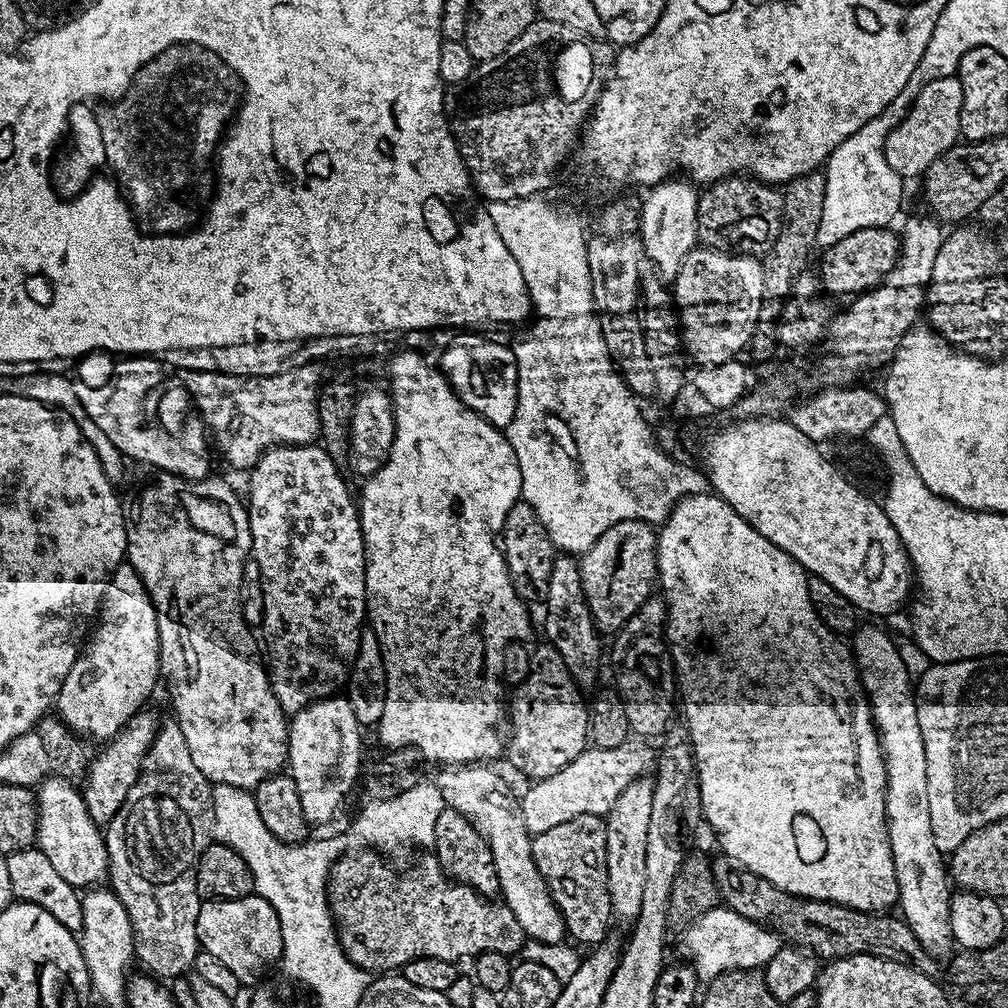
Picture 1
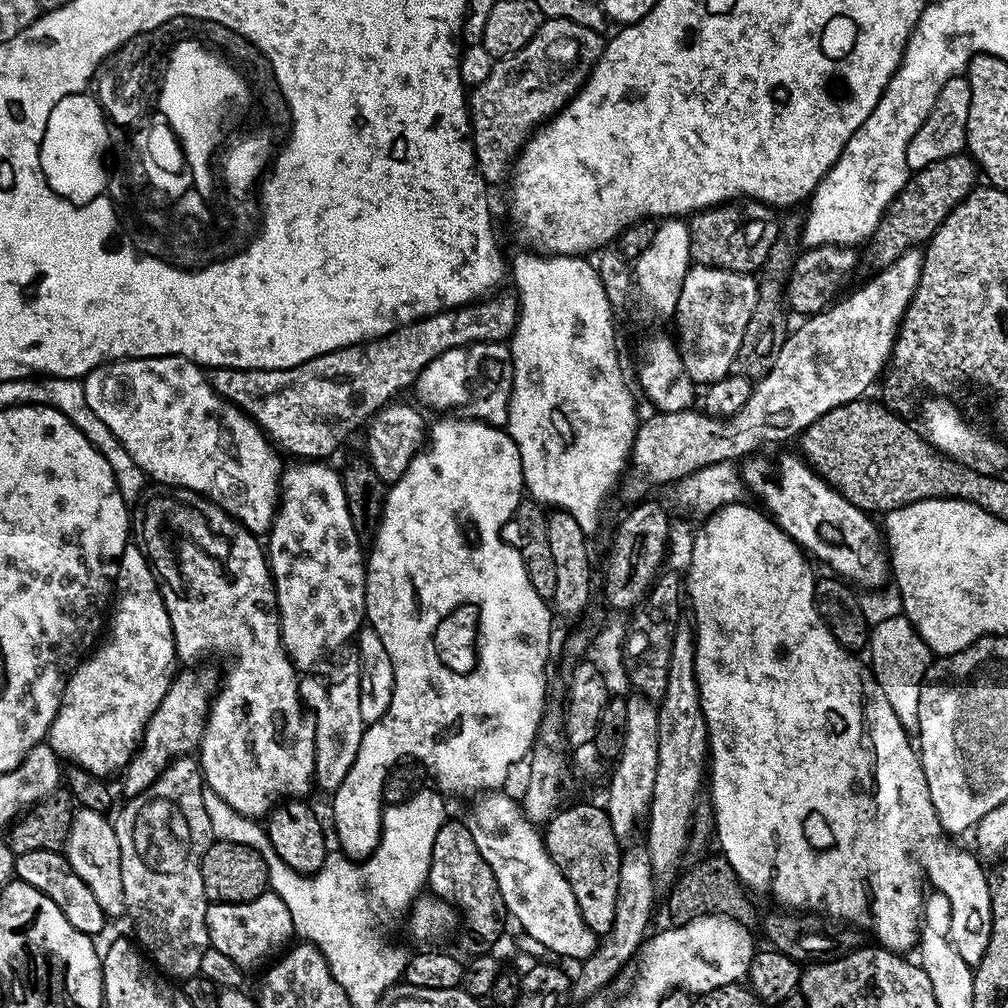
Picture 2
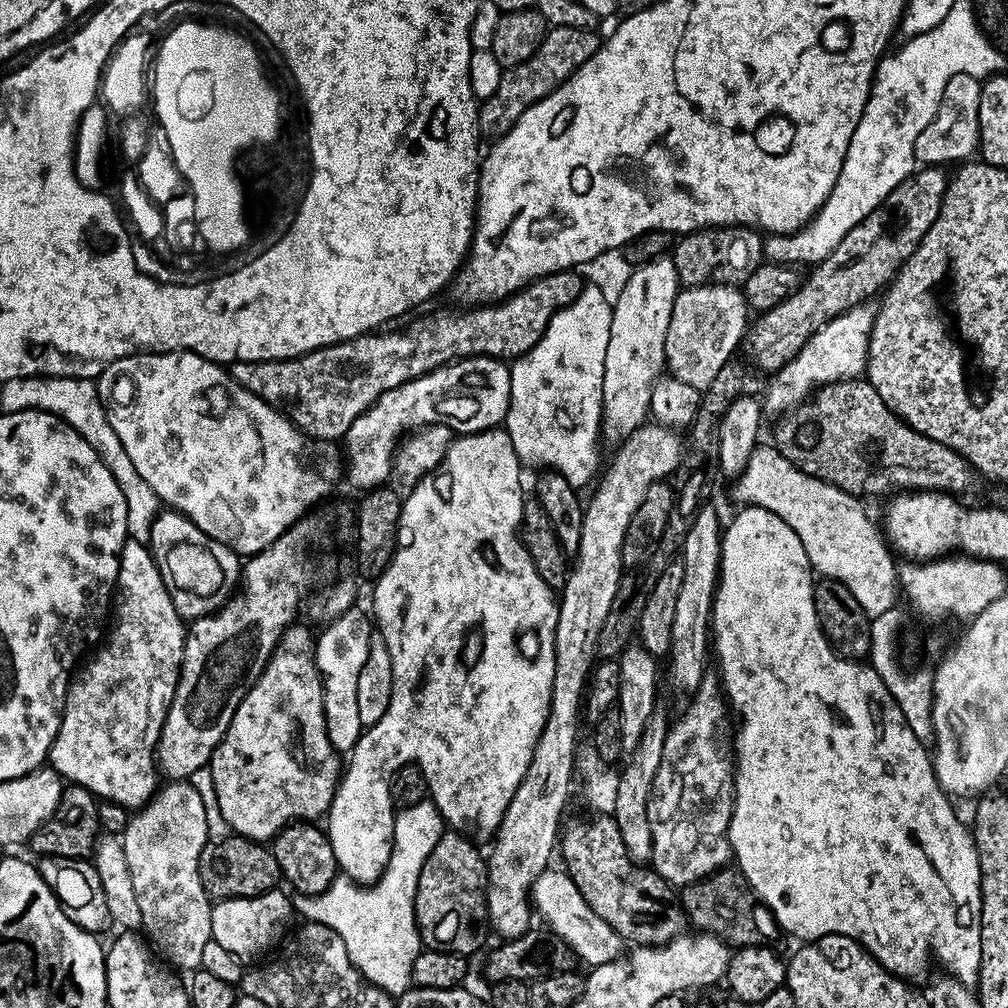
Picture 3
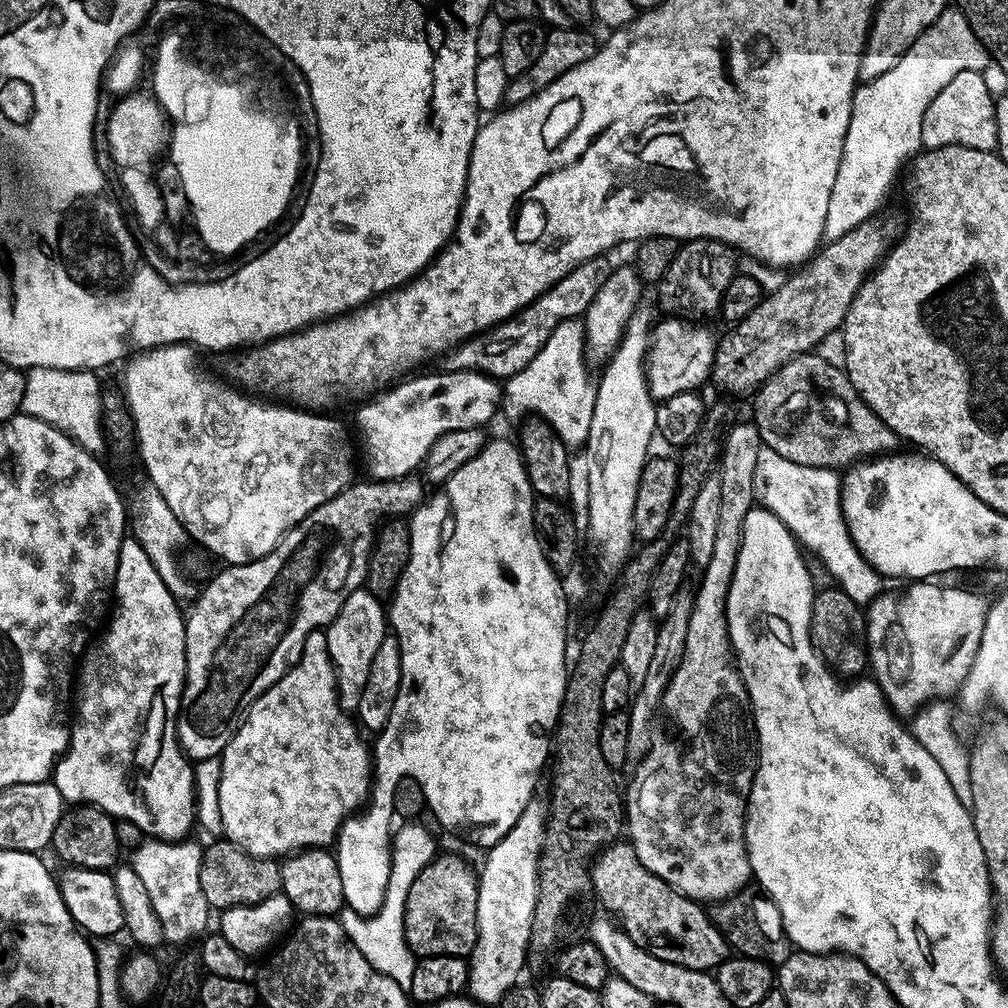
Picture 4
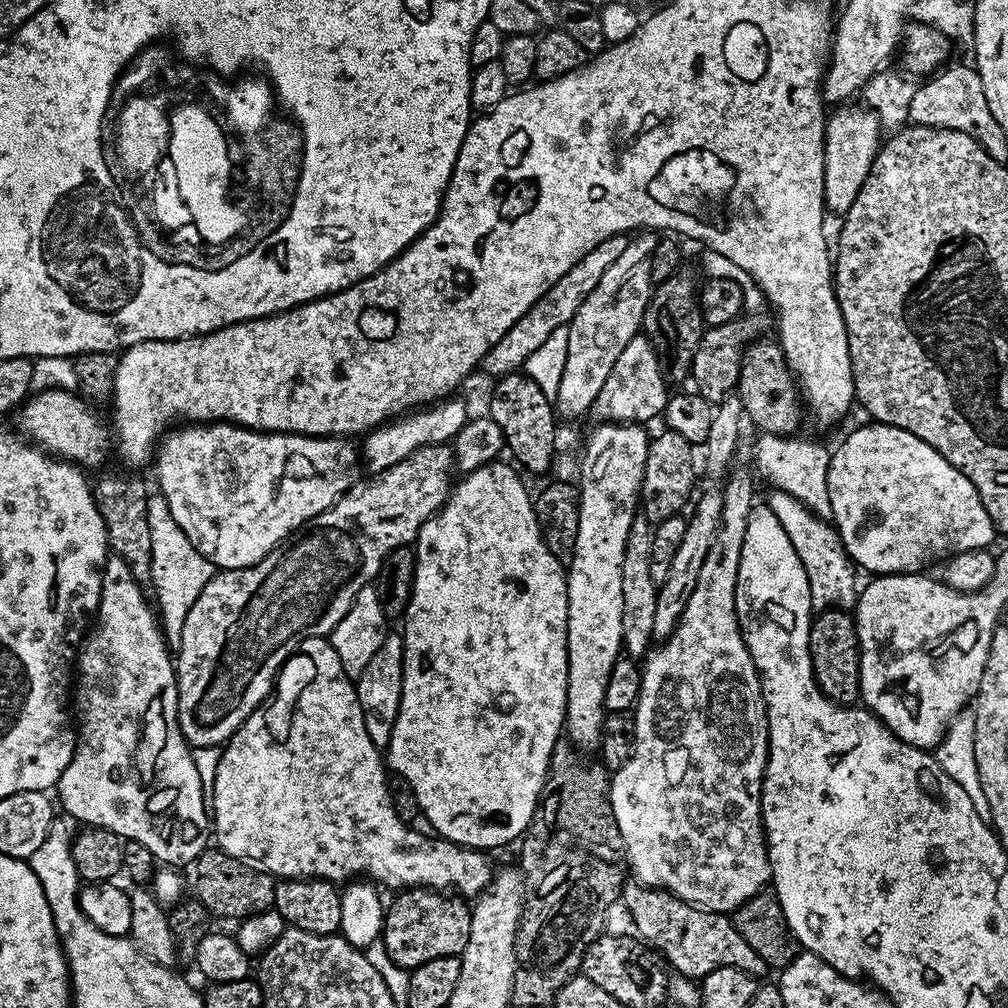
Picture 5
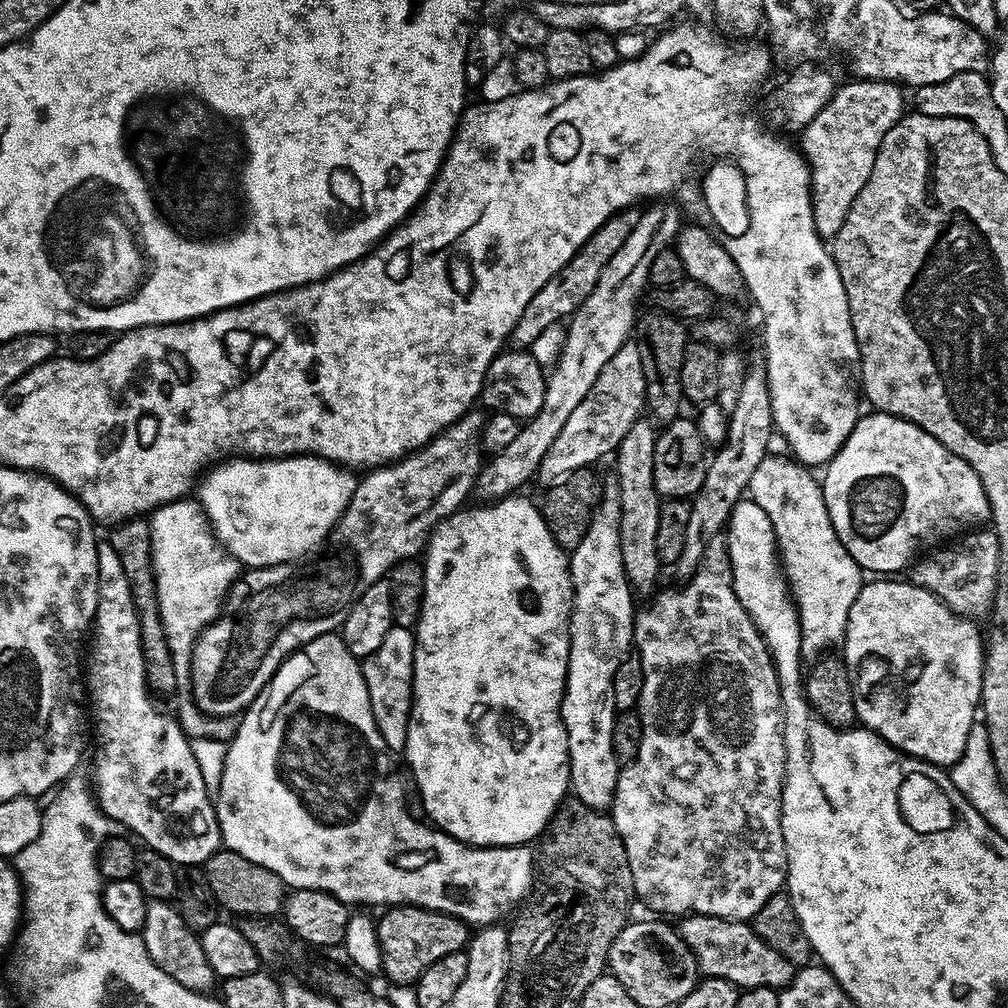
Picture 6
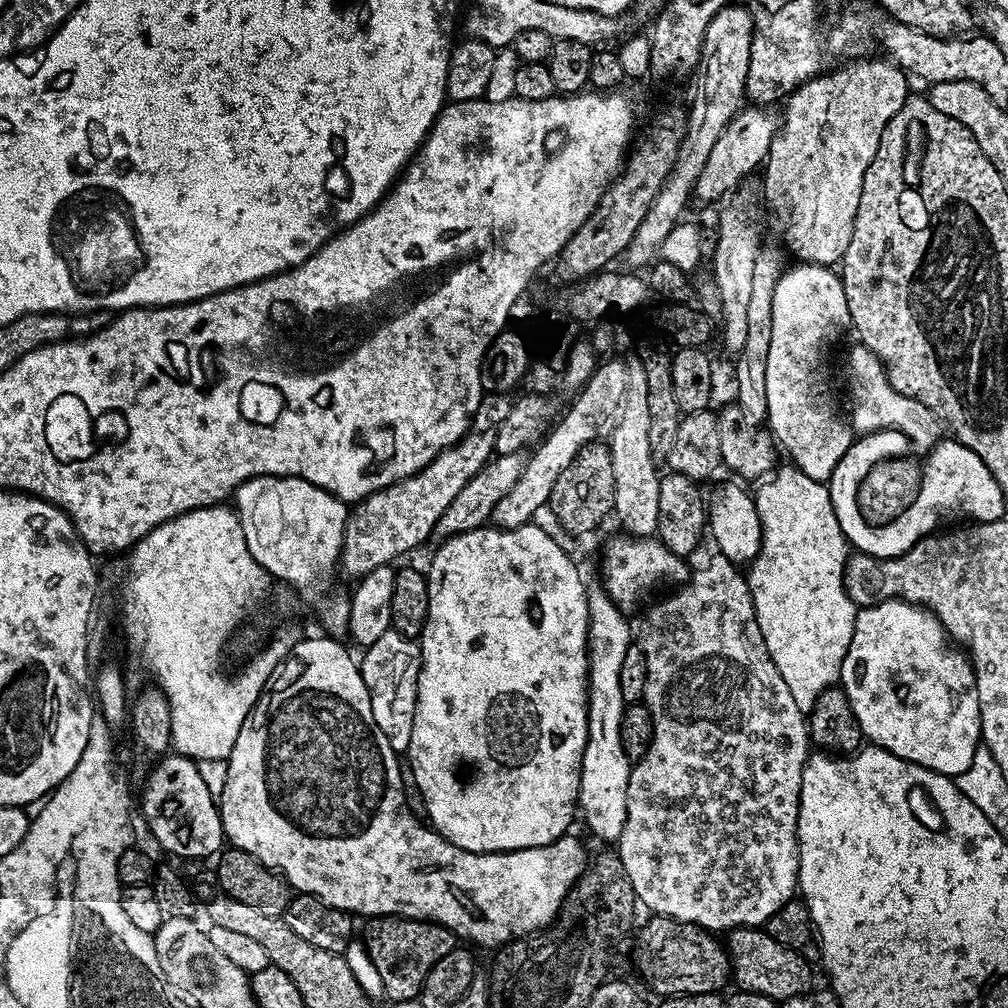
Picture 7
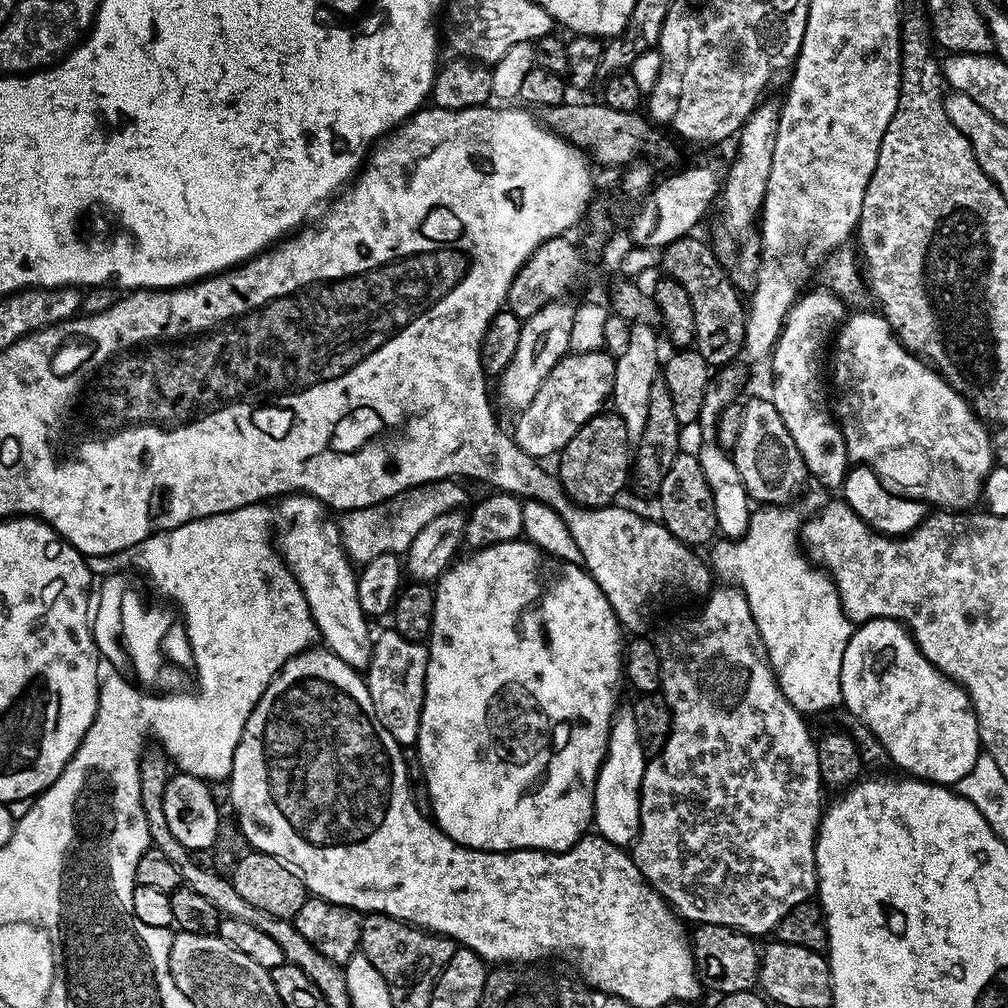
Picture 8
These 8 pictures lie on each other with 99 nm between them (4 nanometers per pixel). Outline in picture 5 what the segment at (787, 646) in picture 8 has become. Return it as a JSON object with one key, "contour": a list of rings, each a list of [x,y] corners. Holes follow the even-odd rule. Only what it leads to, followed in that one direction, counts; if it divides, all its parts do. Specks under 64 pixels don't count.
{"contour":[[[779,490],[769,491],[766,507],[775,514],[778,522],[782,522],[782,530],[786,530],[786,534],[790,534],[790,542],[794,546],[794,550],[798,550],[798,558],[802,562],[802,566],[808,575],[808,581],[812,587],[812,607],[816,610],[825,608],[843,608],[851,609],[855,605],[858,595],[858,583],[856,584],[856,572],[848,552],[844,548],[844,543],[840,540],[840,533],[827,519],[815,516],[802,502],[798,502],[790,494]]]}

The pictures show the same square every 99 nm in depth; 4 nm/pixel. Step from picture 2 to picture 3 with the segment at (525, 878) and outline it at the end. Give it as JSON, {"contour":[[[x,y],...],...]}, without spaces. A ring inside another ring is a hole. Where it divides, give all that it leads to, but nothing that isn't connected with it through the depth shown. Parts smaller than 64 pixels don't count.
{"contour":[[[545,870],[532,883],[530,893],[531,903],[534,905],[539,919],[541,916],[548,923],[547,931],[551,935],[557,936],[562,942],[566,942],[573,957],[577,961],[585,960],[588,966],[621,959],[626,948],[626,941],[609,924],[602,922],[602,918],[598,918],[598,914],[594,914],[594,910],[590,910],[590,906],[586,906],[586,898],[582,898],[578,886],[574,886],[567,871],[552,871]]]}

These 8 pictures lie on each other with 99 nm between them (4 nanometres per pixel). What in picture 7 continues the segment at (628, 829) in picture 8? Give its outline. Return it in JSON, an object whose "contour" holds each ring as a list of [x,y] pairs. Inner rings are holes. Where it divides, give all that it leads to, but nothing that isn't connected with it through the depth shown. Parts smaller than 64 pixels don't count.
{"contour":[[[589,583],[588,590],[588,741],[580,763],[580,799],[578,812],[588,823],[588,828],[600,840],[619,841],[626,826],[626,788],[630,782],[633,761],[629,760],[620,727],[624,717],[625,702],[618,683],[618,670],[626,658],[626,650],[634,643],[634,628],[628,625],[629,617],[608,597],[603,583]]]}

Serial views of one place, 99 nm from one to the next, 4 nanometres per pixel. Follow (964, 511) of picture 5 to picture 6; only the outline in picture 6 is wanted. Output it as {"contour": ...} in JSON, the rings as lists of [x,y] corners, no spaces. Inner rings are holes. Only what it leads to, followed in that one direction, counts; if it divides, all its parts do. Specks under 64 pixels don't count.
{"contour":[[[875,410],[869,413],[869,416],[864,414],[857,419],[854,430],[850,430],[838,454],[834,454],[834,458],[829,460],[823,469],[823,472],[825,471],[824,476],[822,475],[824,501],[826,510],[830,514],[830,522],[834,522],[834,530],[842,546],[846,546],[846,550],[854,558],[854,562],[858,562],[861,570],[868,574],[900,574],[903,573],[900,571],[904,567],[905,571],[917,559],[921,551],[919,548],[923,544],[928,544],[931,540],[943,541],[945,538],[955,537],[969,526],[983,525],[980,523],[983,520],[985,523],[990,516],[988,499],[979,478],[971,470],[966,471],[964,460],[950,450],[946,450],[946,446],[942,446],[938,438],[926,434],[926,430],[922,430],[917,424],[911,424],[908,420],[903,420],[900,416],[891,416]],[[860,476],[874,476],[874,478],[866,480],[868,488],[856,496],[854,516],[852,516],[852,522],[848,522],[848,488],[852,488],[852,484],[856,484]],[[904,488],[908,488],[908,512],[904,512],[904,520],[900,520],[900,524],[896,524],[896,528],[892,528],[888,536],[876,538],[882,534],[884,526],[888,524],[888,518],[890,518],[888,512],[896,510],[894,498]]]}

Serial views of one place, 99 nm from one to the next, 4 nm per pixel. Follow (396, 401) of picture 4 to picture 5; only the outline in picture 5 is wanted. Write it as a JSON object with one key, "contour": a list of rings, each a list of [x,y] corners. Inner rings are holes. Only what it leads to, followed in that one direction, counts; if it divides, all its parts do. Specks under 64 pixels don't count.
{"contour":[[[445,398],[423,410],[413,411],[403,418],[393,419],[391,422],[379,427],[373,428],[371,432],[363,437],[364,448],[362,444],[362,464],[369,473],[390,470],[402,458],[406,458],[414,450],[418,450],[427,444],[448,444],[455,440],[458,430],[468,423],[470,411],[457,398]]]}

